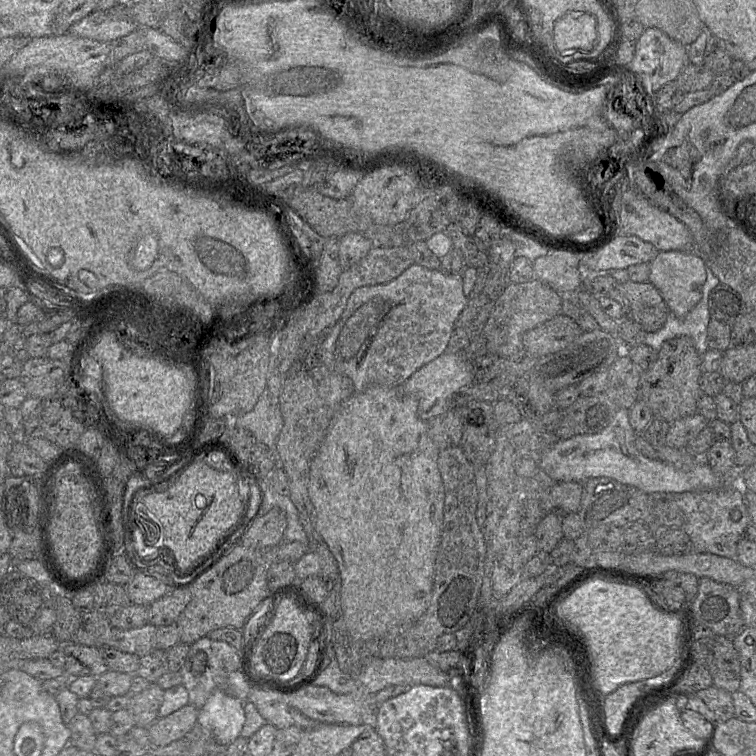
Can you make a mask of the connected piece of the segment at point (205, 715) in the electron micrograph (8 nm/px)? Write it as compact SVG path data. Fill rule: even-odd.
M214 690L198 709L197 724L210 730L223 746L240 736L245 723L244 702L221 690Z

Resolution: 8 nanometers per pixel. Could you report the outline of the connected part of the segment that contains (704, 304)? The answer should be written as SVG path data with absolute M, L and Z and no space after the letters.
M706 265L706 281L702 287L702 297L684 318L669 313L666 324L657 332L647 333L644 344L659 352L665 342L679 336L691 337L698 354L702 356L709 350L708 325L710 292L720 283L712 270Z

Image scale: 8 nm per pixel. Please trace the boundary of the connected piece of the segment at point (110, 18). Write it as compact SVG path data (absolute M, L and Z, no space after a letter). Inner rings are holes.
M94 10L74 23L67 33L100 42L112 42L132 33L137 28L137 24L130 18Z

